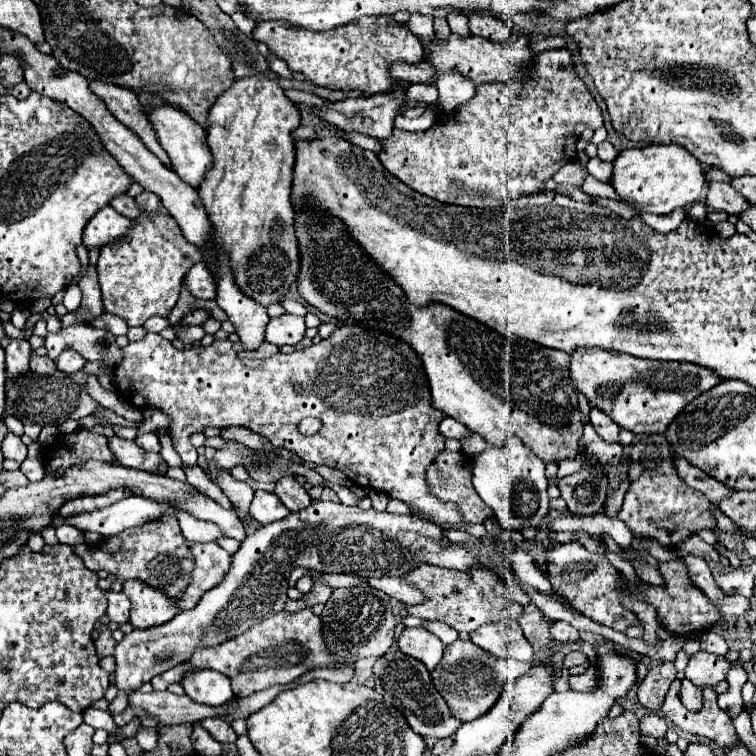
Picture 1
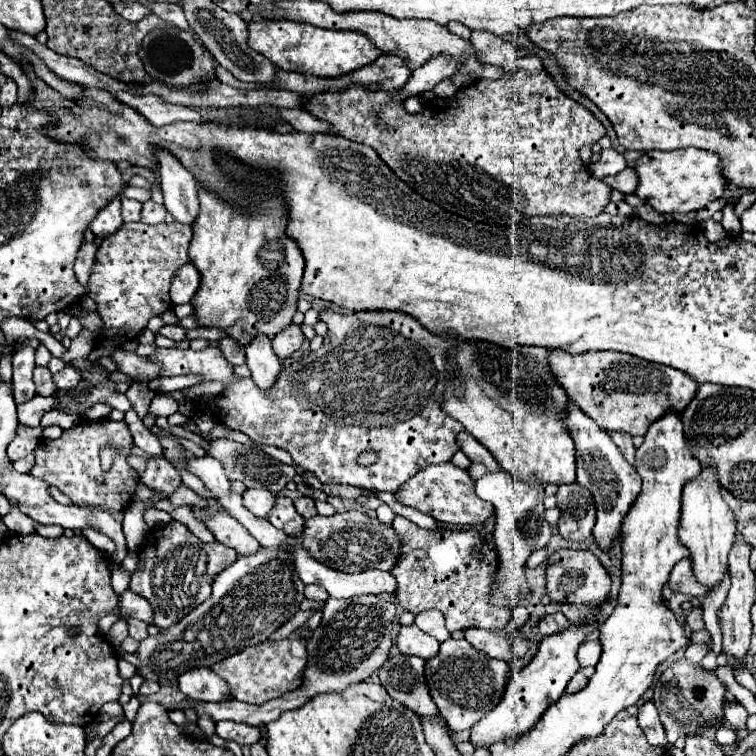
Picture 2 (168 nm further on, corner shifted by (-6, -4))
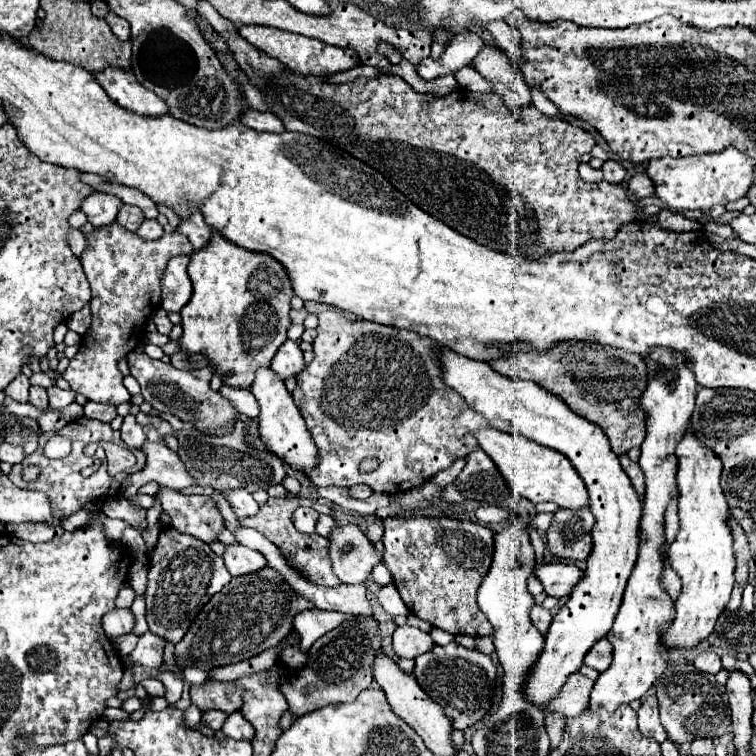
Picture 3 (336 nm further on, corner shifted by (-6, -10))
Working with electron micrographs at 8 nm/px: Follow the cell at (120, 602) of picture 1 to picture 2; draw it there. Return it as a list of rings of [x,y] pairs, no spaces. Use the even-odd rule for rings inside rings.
[[[125,617],[127,625],[129,625],[129,635],[137,641],[141,641],[143,637],[147,637],[147,625],[139,619],[133,619],[133,617]]]

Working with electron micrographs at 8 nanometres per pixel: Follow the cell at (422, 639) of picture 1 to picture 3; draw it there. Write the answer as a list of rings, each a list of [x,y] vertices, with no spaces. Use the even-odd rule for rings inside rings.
[[[411,625],[397,627],[393,633],[393,649],[399,657],[415,659],[421,653],[427,653],[433,645],[433,639],[425,631]]]

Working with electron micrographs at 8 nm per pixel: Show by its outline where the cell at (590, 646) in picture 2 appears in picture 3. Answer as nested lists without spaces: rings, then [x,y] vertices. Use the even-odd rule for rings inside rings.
[[[599,639],[599,643],[595,643],[595,647],[591,647],[591,651],[587,651],[585,655],[585,665],[597,669],[599,673],[609,667],[613,661],[613,647],[607,639]]]

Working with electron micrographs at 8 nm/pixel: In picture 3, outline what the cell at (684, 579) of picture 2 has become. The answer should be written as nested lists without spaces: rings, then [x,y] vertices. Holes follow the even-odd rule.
[[[671,567],[663,569],[663,573],[661,573],[661,585],[669,593],[671,599],[675,599],[675,595],[679,595],[679,577],[675,575],[675,571],[671,571]]]

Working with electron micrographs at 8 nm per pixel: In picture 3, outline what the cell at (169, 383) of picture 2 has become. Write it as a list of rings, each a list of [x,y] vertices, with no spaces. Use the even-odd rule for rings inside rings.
[[[221,387],[221,395],[227,397],[227,399],[233,403],[233,407],[235,407],[239,413],[243,413],[245,417],[257,419],[257,415],[259,415],[259,405],[257,405],[257,399],[253,397],[251,391]]]

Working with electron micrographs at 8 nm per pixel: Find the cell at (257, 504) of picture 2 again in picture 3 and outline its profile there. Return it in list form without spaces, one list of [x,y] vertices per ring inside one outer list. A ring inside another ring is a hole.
[[[229,489],[229,491],[223,491],[223,497],[229,501],[233,513],[241,519],[241,517],[249,517],[249,515],[255,515],[257,511],[257,501],[253,499],[253,495],[245,489]]]

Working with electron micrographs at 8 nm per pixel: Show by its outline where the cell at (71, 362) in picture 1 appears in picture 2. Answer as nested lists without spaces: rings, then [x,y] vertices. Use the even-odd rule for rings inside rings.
[[[65,365],[59,373],[53,375],[53,379],[55,379],[55,385],[57,385],[59,391],[61,389],[75,389],[77,383],[81,381],[81,373],[79,373],[79,369],[75,369],[71,365]]]

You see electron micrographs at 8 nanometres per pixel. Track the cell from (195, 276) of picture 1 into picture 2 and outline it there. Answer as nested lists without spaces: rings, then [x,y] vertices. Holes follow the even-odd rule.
[[[193,263],[183,265],[183,269],[179,269],[175,281],[171,283],[171,301],[175,305],[189,303],[195,297],[195,293],[199,291],[199,285],[201,285],[201,273],[195,269],[195,265]]]

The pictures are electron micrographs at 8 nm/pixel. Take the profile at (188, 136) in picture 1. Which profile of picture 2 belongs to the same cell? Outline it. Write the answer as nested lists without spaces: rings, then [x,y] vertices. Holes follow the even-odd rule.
[[[117,93],[115,95],[121,103],[137,109],[151,125],[155,127],[163,127],[163,125],[171,125],[177,121],[193,121],[193,123],[201,123],[201,115],[197,109],[193,107],[185,107],[185,105],[171,105],[165,103],[161,97],[157,95],[139,95],[135,97],[133,93]]]

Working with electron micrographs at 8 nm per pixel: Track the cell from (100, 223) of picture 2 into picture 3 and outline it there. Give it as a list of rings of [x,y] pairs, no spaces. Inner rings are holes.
[[[93,191],[91,195],[87,195],[81,201],[81,211],[87,215],[87,221],[93,227],[113,223],[119,213],[119,207],[121,207],[119,197],[115,197],[111,193],[99,193],[99,191]]]

